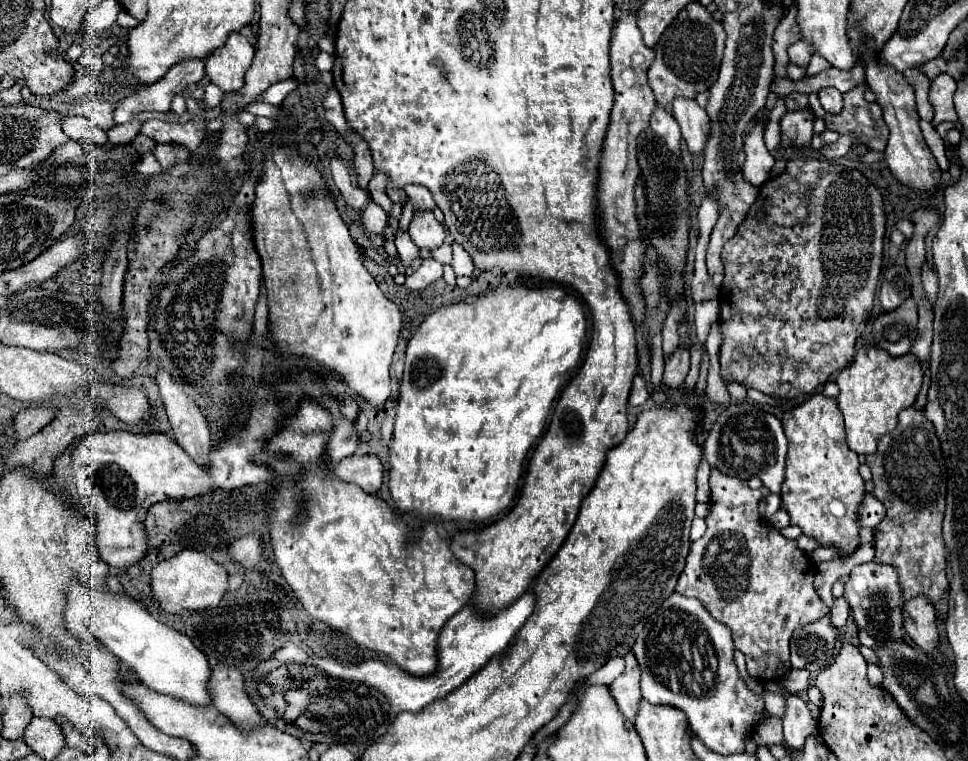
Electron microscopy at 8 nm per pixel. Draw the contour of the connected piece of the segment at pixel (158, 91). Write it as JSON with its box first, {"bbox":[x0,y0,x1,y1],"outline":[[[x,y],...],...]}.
{"bbox":[114,60,206,126],"outline":[[[206,60],[180,62],[178,66],[172,66],[154,86],[140,88],[138,92],[118,100],[114,108],[114,124],[120,126],[130,122],[136,112],[168,112],[172,98],[204,76],[204,62]]]}

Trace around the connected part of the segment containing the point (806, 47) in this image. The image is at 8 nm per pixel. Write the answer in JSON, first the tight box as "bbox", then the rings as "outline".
{"bbox":[788,40,814,68],"outline":[[[798,40],[794,44],[788,46],[788,56],[790,56],[790,62],[794,62],[796,66],[802,66],[806,68],[810,64],[810,58],[812,58],[814,50],[810,48],[810,42],[804,42],[804,40]]]}

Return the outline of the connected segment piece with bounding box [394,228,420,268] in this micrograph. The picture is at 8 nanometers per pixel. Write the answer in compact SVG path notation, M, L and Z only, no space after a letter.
M396 230L396 248L398 248L398 254L400 254L400 260L402 260L402 264L408 268L408 266L412 266L412 262L420 256L420 252L418 252L418 246L412 242L412 238L410 238L410 234L406 232L406 230Z

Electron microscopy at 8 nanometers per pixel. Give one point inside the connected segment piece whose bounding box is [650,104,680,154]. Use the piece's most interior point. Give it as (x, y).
(662, 122)

